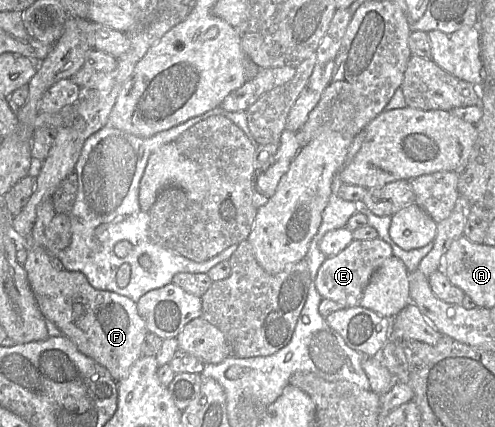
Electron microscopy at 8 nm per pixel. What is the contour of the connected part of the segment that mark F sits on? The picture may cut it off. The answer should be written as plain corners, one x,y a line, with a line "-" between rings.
31,237
24,239
27,259
23,267
44,318
52,321
81,353
105,367
115,381
125,378
132,365
142,356
142,344
149,333
138,313
136,303
115,292
95,289
89,284
87,277
79,271
56,270
51,264
52,256
43,247
35,244

